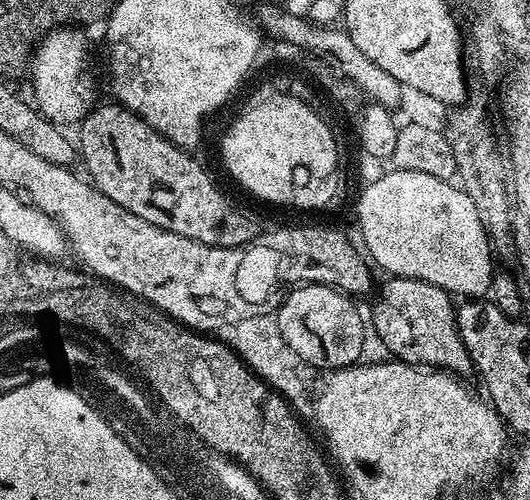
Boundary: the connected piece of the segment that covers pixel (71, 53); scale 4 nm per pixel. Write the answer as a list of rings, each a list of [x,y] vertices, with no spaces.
[[[66,26],[48,32],[36,45],[32,53],[31,74],[33,76],[34,105],[39,113],[60,128],[74,127],[87,117],[95,94],[93,84],[87,80],[87,40],[82,29]]]

